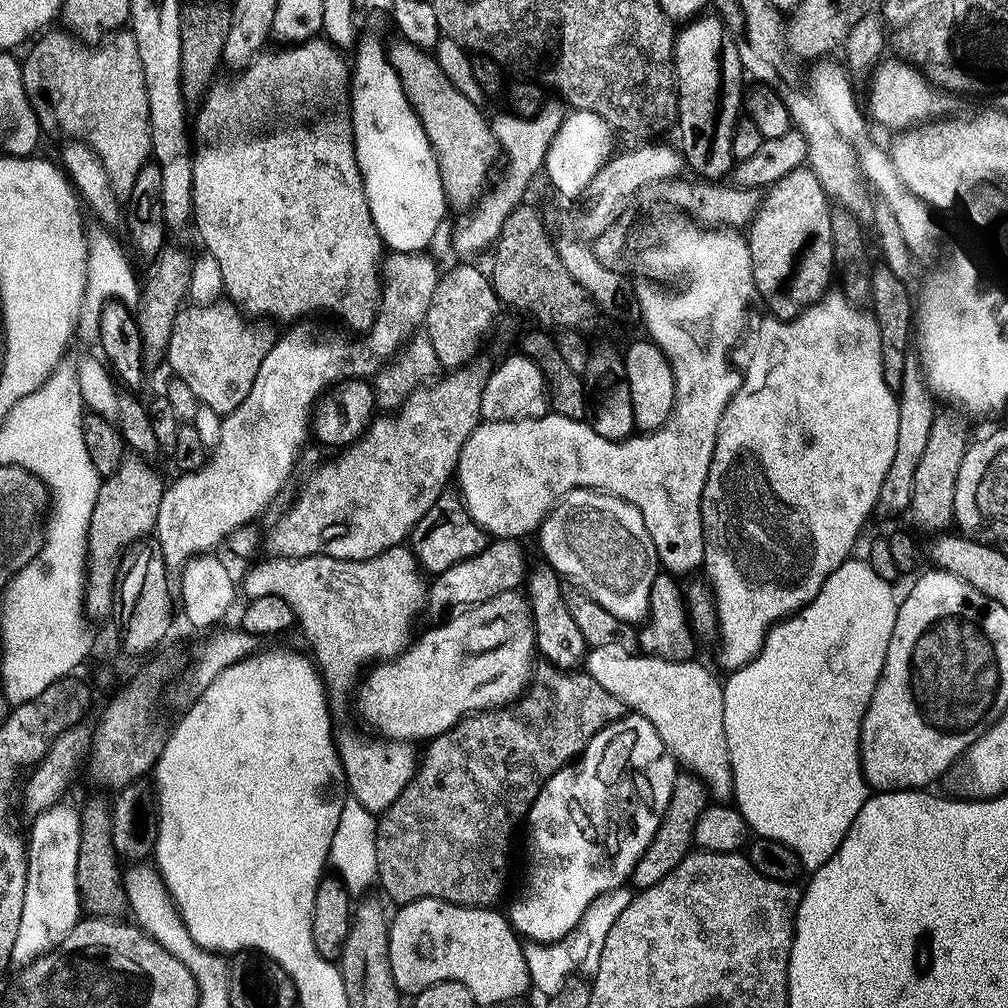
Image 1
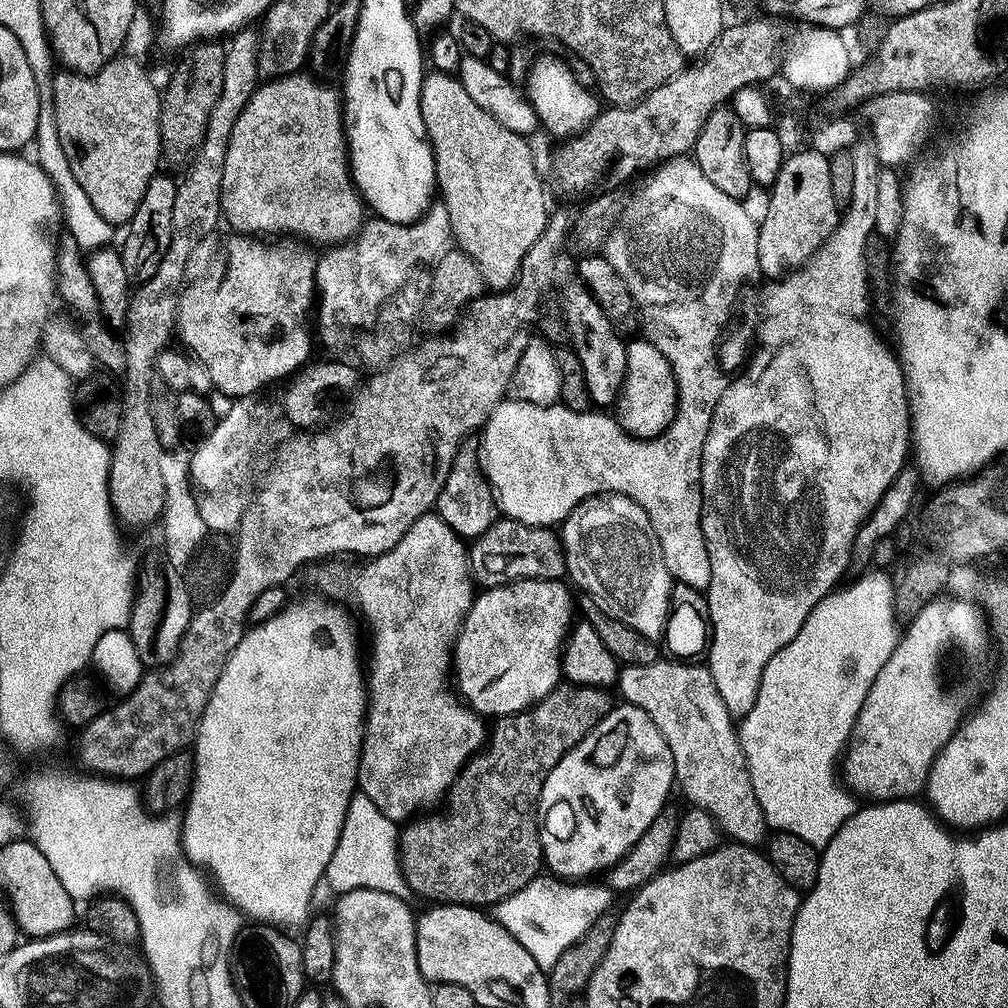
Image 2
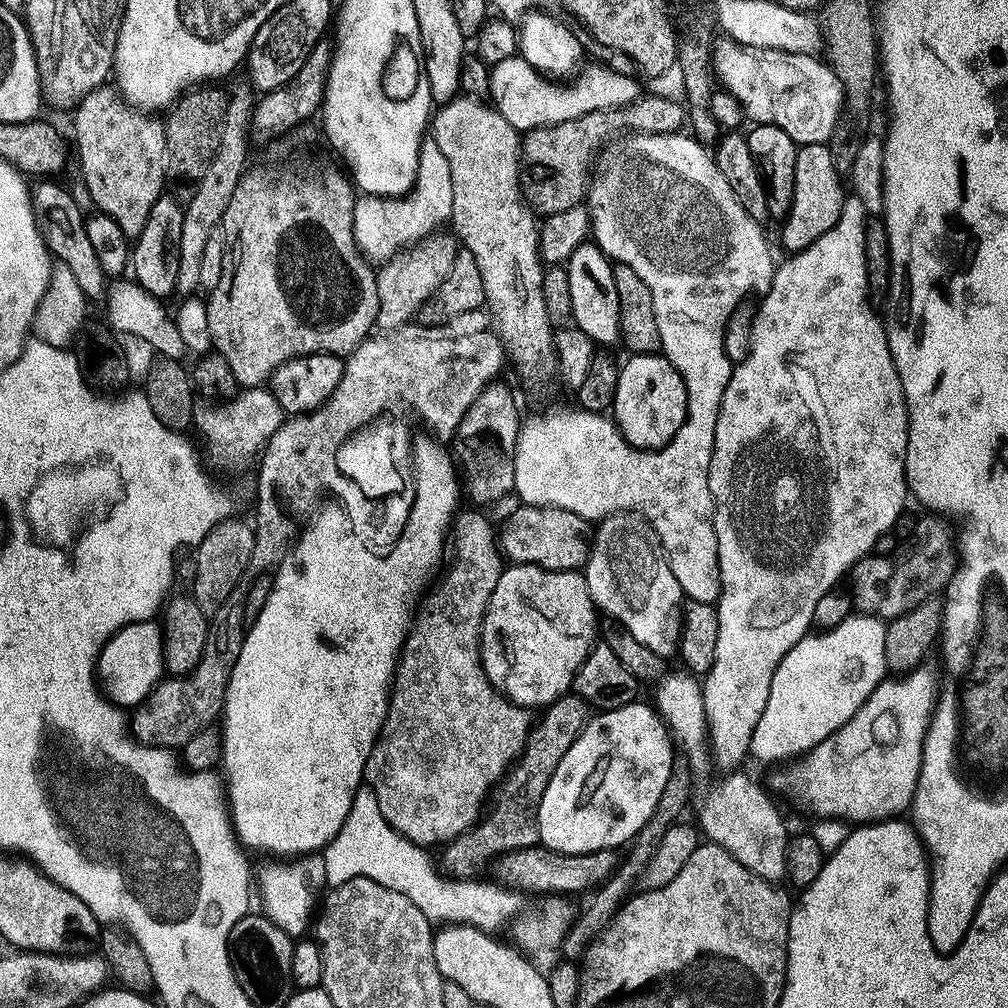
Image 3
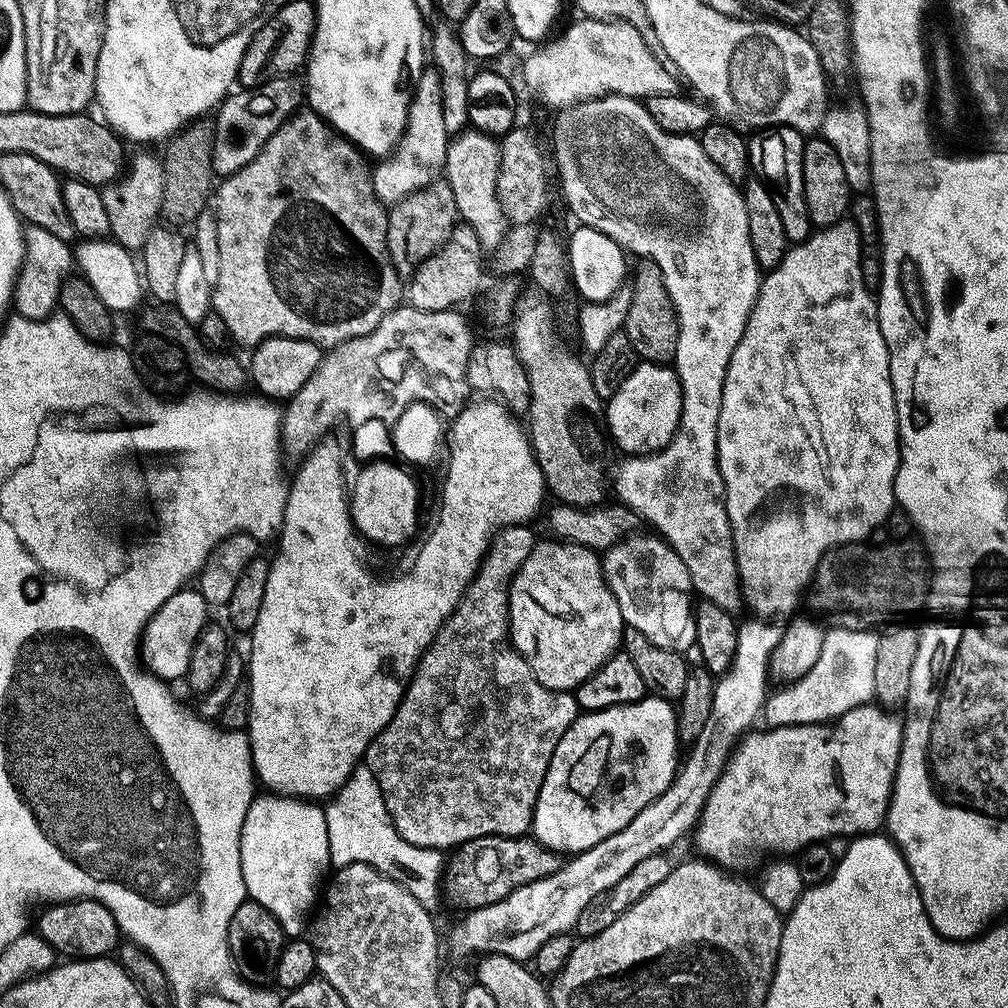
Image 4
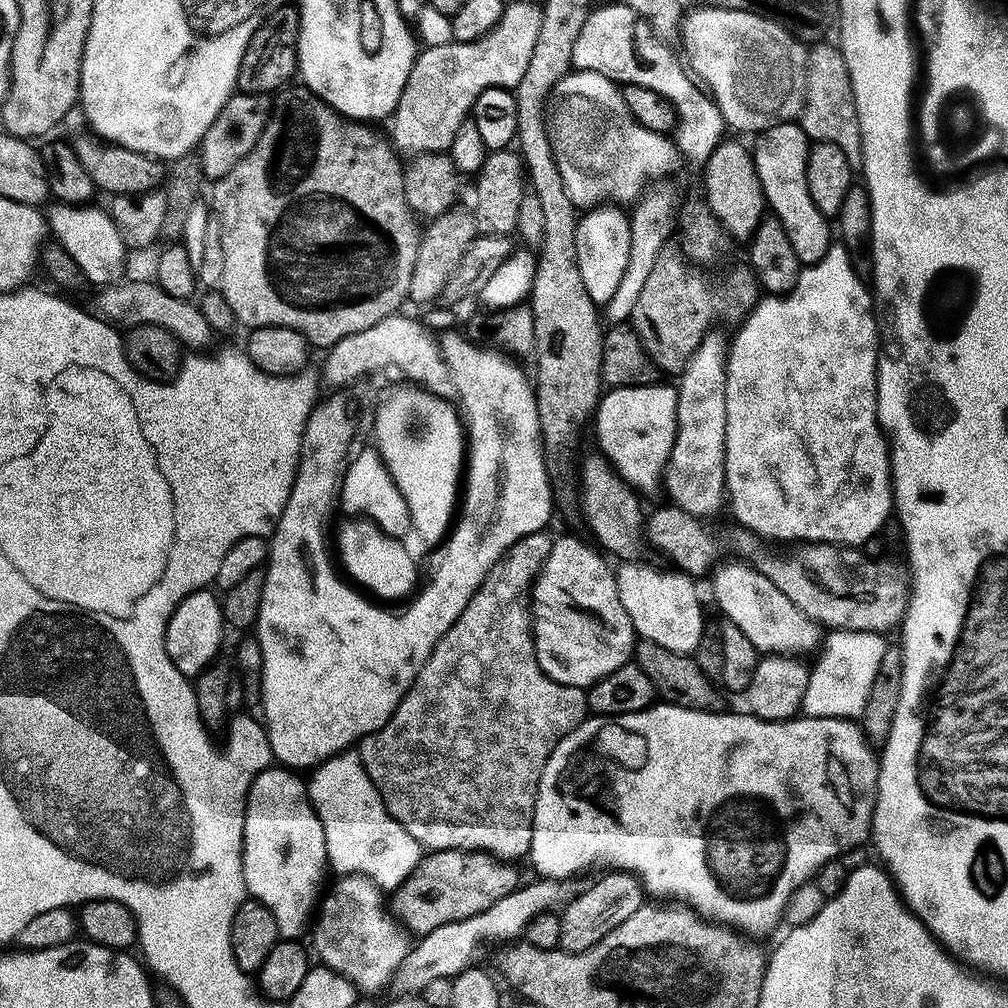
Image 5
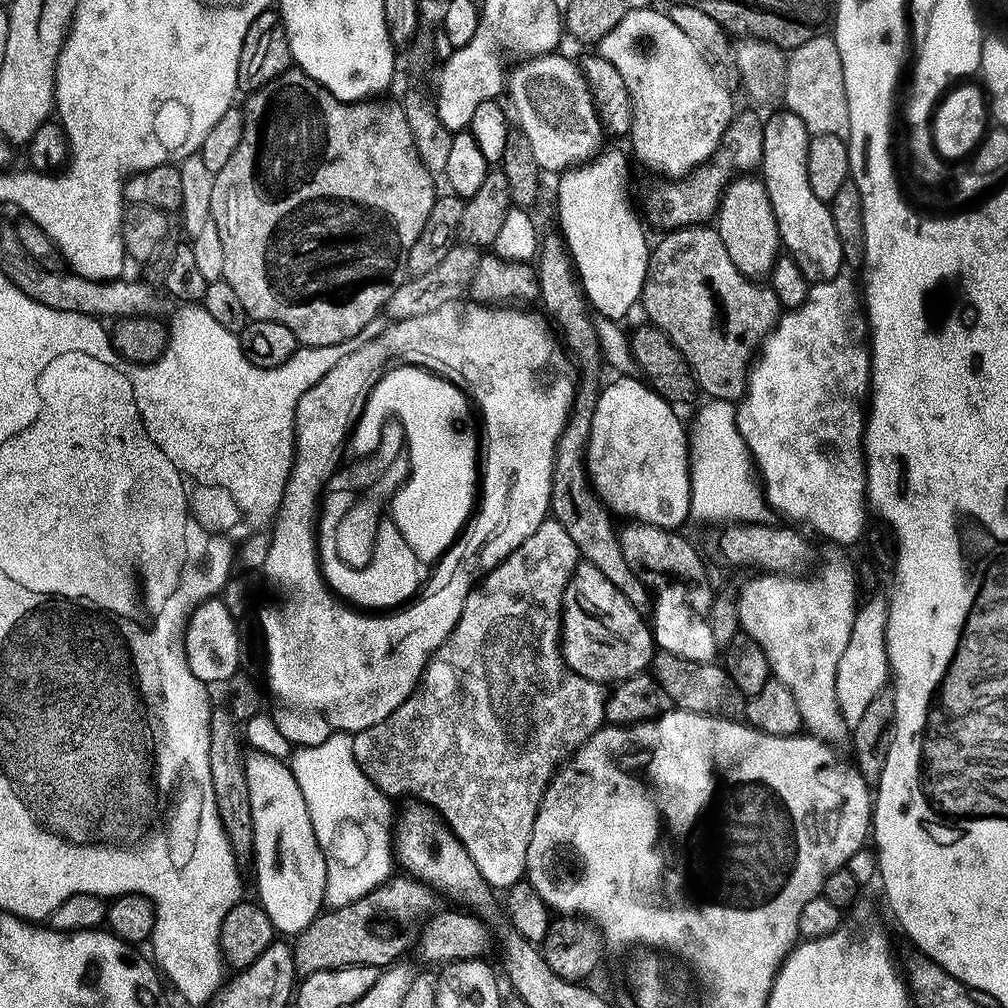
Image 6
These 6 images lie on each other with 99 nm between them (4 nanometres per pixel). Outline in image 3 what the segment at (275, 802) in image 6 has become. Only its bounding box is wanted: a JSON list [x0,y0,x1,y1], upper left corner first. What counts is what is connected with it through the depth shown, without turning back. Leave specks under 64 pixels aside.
[260,854,327,937]

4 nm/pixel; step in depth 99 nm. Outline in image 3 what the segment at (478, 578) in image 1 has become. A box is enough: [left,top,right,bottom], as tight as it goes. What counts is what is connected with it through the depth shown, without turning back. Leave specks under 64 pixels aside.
[498,504,590,572]

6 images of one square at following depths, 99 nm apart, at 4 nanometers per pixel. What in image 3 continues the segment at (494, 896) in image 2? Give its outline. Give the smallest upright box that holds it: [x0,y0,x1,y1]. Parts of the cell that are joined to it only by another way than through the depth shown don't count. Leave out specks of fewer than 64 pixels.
[442,694,590,878]

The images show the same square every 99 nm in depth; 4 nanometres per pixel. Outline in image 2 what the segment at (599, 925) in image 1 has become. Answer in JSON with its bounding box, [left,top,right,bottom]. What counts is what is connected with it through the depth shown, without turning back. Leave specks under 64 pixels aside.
[493,882,614,970]

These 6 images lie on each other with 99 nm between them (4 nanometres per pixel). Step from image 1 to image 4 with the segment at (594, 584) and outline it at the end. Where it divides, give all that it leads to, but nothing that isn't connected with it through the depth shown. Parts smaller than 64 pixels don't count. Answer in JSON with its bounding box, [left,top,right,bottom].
[603,534,696,654]

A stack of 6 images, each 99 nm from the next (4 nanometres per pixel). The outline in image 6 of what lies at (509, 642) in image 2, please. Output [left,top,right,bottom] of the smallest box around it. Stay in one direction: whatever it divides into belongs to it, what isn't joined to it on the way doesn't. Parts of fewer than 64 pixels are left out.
[560,564,654,682]

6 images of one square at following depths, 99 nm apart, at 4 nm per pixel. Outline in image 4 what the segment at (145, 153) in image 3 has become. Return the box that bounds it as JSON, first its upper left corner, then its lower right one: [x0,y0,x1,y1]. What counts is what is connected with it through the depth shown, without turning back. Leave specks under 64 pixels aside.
[103,156,164,252]

